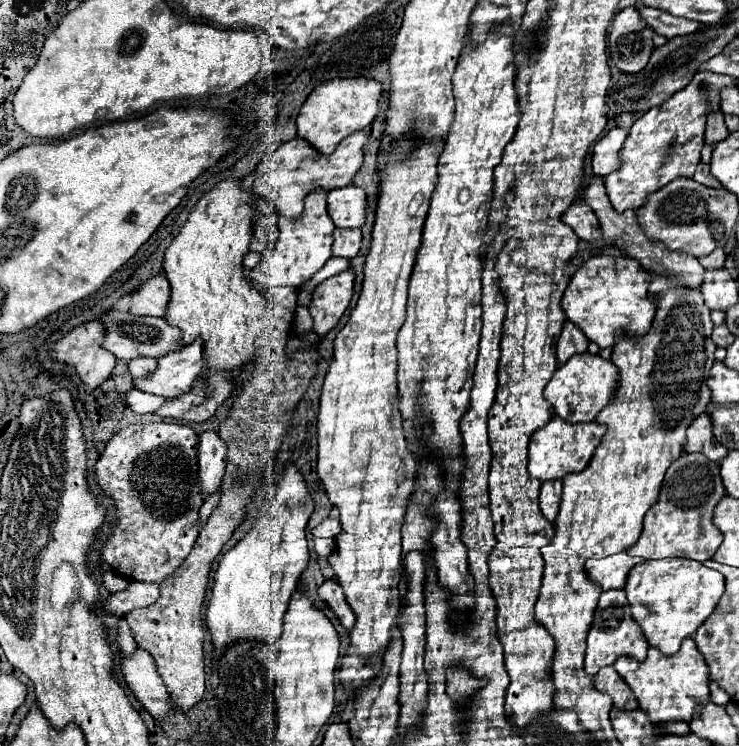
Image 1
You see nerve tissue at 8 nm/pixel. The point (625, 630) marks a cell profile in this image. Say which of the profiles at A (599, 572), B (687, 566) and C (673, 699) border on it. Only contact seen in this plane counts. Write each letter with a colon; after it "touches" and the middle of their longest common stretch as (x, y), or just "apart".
A: touches (613, 588)
B: touches (634, 618)
C: touches (622, 655)

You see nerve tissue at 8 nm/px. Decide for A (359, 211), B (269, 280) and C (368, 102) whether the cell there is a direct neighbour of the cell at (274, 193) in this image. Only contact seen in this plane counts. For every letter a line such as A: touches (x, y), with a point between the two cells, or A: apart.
A: touches (341, 186)
B: touches (303, 203)
C: touches (336, 147)

